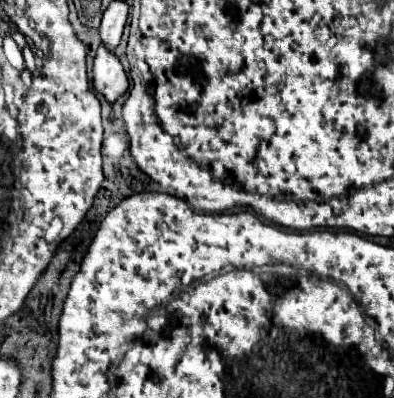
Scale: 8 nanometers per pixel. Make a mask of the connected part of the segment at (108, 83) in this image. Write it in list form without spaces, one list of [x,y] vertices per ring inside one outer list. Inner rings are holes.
[[[100,45],[96,51],[92,81],[94,81],[94,89],[102,93],[108,103],[114,103],[128,89],[128,77],[120,59],[114,55],[114,51],[106,49],[104,45]]]

